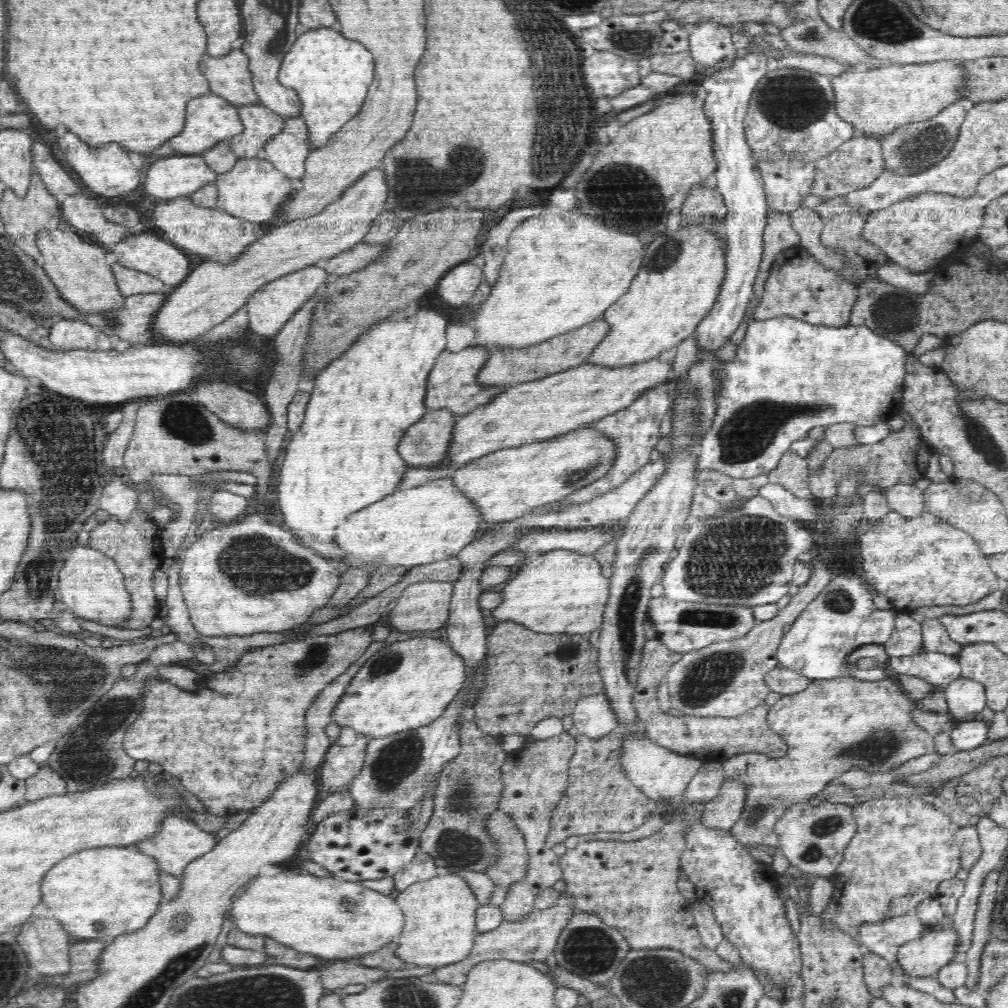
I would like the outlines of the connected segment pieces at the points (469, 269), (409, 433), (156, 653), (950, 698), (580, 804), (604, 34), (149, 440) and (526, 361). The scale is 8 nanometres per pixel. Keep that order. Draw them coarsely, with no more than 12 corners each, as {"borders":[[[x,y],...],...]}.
{"borders":[[[470,261],[454,266],[434,290],[457,307],[468,303],[483,282]],[[427,410],[397,448],[407,466],[431,469],[447,455],[458,418]],[[191,644],[158,645],[82,714],[47,760],[67,791],[126,779],[123,748],[160,665],[194,661]],[[959,677],[946,685],[958,722],[986,708],[984,684]],[[626,735],[575,736],[546,847],[622,833],[663,815],[620,766]],[[615,13],[582,28],[584,57],[608,50],[637,62],[659,52],[664,30]],[[194,391],[150,398],[126,480],[236,470],[266,488],[262,430],[221,421]],[[599,317],[535,346],[493,350],[476,380],[508,388],[580,366]]]}

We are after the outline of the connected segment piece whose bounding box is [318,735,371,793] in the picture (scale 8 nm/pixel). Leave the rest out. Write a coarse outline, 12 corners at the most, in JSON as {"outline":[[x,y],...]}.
{"outline":[[371,738],[332,745],[320,788],[347,790],[362,768]]}

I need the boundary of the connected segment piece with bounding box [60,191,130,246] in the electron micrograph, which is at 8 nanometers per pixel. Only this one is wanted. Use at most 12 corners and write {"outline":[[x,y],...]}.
{"outline":[[87,191],[60,208],[64,226],[90,242],[114,246],[129,228],[109,222]]}

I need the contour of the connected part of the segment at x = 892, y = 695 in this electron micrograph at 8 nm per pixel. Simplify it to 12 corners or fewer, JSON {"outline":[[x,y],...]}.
{"outline":[[890,678],[812,681],[767,724],[783,758],[722,762],[748,787],[731,829],[777,847],[775,825],[853,768],[937,752]]}

